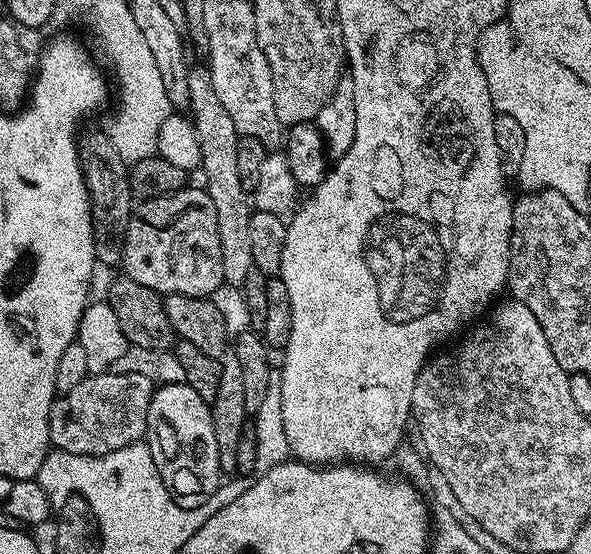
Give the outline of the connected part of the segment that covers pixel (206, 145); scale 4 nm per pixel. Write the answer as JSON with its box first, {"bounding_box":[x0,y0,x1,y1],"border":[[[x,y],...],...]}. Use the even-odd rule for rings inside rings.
{"bounding_box":[188,68,255,286],"border":[[[191,68],[188,75],[189,116],[194,122],[196,139],[200,139],[202,163],[200,173],[206,176],[204,188],[216,207],[216,223],[220,235],[220,259],[224,263],[224,282],[227,286],[245,286],[246,276],[255,272],[252,263],[252,246],[248,232],[248,219],[252,212],[252,201],[248,196],[247,186],[240,179],[240,170],[236,167],[236,147],[240,136],[232,123],[232,115],[224,111],[216,91],[210,82],[209,72],[205,68]]]}

